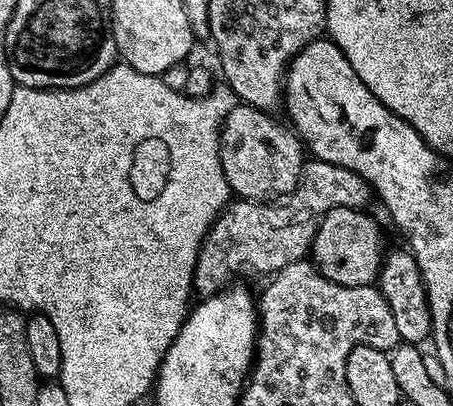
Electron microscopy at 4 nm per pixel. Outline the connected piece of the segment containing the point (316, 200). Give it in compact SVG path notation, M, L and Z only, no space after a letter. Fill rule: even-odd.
M307 158L302 165L300 181L296 189L281 201L263 201L254 203L251 199L238 199L231 202L218 214L206 240L198 251L198 260L194 266L193 290L202 297L216 294L235 282L234 275L266 275L284 269L284 265L292 265L296 261L306 259L310 255L310 246L314 243L316 229L320 229L320 221L332 209L337 207L365 208L366 202L372 199L372 189L352 169L344 169L340 165L332 165L323 159Z

